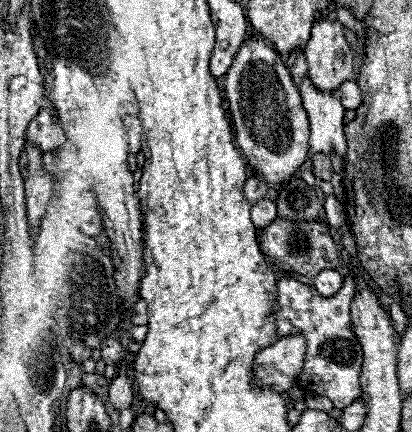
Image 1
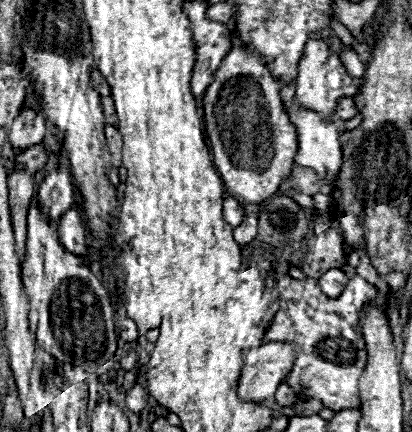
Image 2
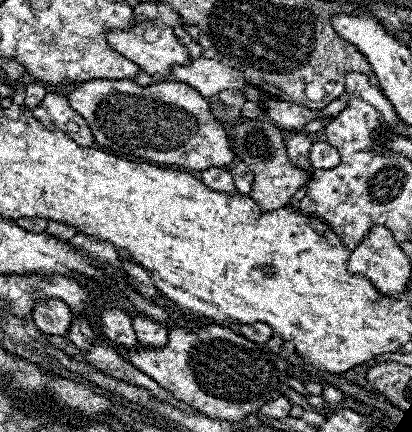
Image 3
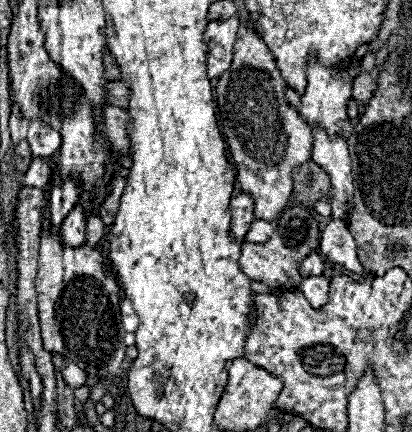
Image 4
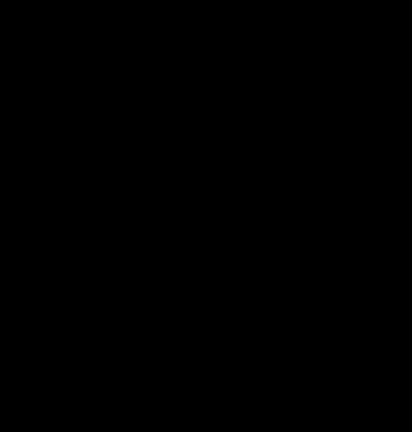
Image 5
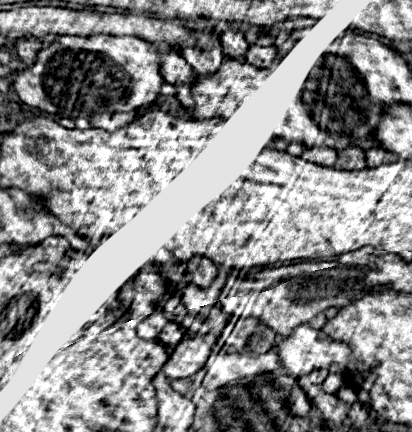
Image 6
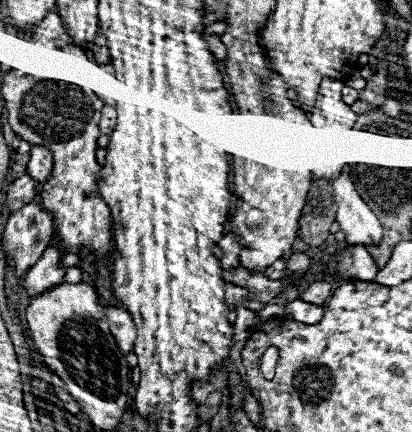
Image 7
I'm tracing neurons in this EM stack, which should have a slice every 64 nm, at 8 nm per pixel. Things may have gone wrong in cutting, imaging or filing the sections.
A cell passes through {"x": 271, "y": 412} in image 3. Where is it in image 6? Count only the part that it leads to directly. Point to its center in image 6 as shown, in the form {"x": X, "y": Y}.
{"x": 26, "y": 50}

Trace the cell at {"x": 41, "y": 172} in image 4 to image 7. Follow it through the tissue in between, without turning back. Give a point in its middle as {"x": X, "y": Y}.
{"x": 22, "y": 192}

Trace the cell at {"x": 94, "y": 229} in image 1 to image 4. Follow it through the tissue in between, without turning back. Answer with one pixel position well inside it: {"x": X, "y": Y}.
{"x": 73, "y": 231}

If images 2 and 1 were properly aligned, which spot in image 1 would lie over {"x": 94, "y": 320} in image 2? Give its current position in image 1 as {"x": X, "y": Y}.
{"x": 101, "y": 300}

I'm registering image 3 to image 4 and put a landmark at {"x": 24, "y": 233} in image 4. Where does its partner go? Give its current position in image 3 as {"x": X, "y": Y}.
{"x": 131, "y": 383}

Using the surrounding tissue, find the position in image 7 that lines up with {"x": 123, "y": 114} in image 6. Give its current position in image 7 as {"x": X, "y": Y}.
{"x": 113, "y": 316}

